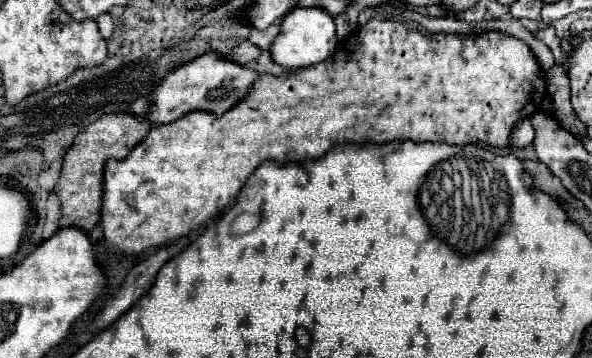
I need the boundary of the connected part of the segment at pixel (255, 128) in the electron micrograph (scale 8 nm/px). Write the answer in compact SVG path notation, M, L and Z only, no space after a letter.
M372 18L364 26L358 28L358 32L344 42L338 44L334 56L328 60L308 66L304 70L294 70L282 76L274 74L260 74L260 78L252 84L252 90L236 104L236 108L230 108L222 116L216 116L212 112L204 110L194 110L188 112L186 116L178 118L176 122L154 126L148 136L128 154L124 160L108 160L104 164L104 192L102 192L102 212L100 212L100 224L104 228L104 248L106 254L116 254L116 256L140 256L146 250L156 250L164 246L172 246L182 238L188 238L192 232L196 232L200 226L206 224L206 220L214 218L216 212L222 212L226 206L232 204L232 200L238 196L240 188L248 180L248 176L264 162L264 160L274 160L278 164L284 162L304 162L304 160L318 160L322 158L332 146L344 144L344 142L392 142L392 140L414 140L414 142L448 142L448 144L470 144L470 142L482 142L494 148L508 148L510 146L510 132L512 128L524 120L534 116L542 108L542 100L546 96L546 74L542 66L538 64L536 56L528 48L526 42L502 34L502 32L486 32L478 36L456 36L456 34L434 34L434 36L424 36L416 30L408 30L406 24L398 20L378 20Z

